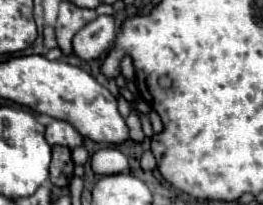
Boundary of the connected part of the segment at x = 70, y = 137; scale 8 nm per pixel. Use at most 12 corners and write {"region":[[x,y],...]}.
{"region":[[51,121],[45,139],[69,149],[83,145],[83,137],[67,121]]}

